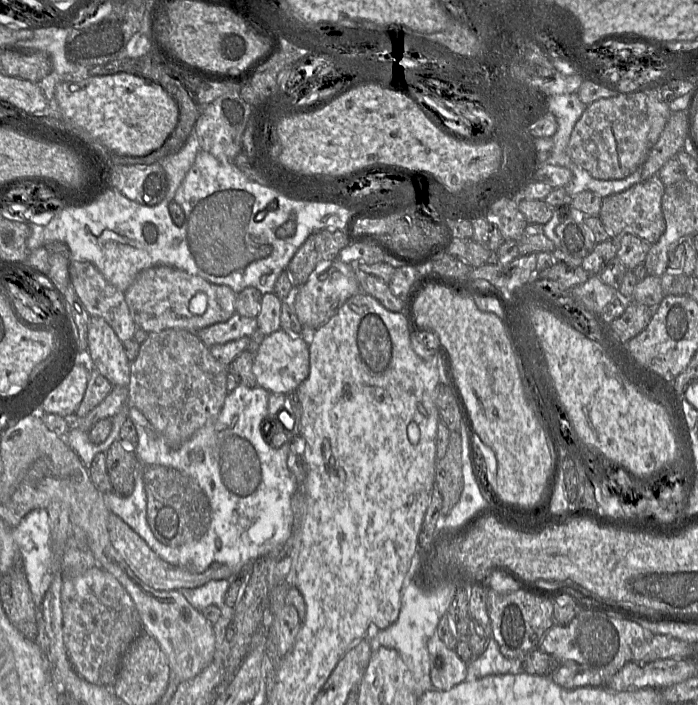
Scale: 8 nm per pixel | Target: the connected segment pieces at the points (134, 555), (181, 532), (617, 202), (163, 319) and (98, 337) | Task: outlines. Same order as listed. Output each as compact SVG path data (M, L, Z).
M110 512L108 531L112 546L124 559L133 573L147 585L159 590L182 590L196 588L211 580L233 579L234 573L225 564L212 563L203 573L193 573L184 566L172 565L155 554L146 542L120 517Z
M145 465L143 482L147 522L158 541L177 547L197 541L206 534L212 523L212 504L194 478L172 467Z
M657 175L633 185L627 190L602 198L599 219L613 237L636 235L649 244L656 243L665 231L662 196L665 186Z
M154 266L139 273L125 291L130 315L147 333L165 329L197 332L215 323L227 321L235 311L236 295L230 287L216 285L200 276L172 266Z
M90 316L87 350L96 369L113 386L128 386L131 362L126 356L123 342L101 317Z

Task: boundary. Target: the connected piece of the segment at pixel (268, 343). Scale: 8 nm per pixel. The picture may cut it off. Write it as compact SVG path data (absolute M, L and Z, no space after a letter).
M280 329L267 335L254 354L252 372L257 386L272 394L287 395L296 391L310 372L309 345L300 337Z

